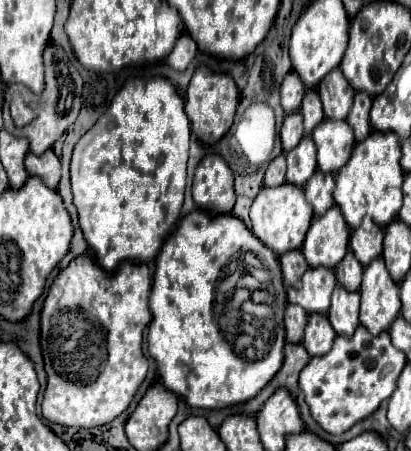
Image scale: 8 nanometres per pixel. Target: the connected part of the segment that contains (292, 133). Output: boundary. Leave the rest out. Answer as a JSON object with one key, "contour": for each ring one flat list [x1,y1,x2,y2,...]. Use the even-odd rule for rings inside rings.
{"contour":[[300,112,286,114,286,118,282,122,282,128,280,128,280,140,282,140,284,152,292,150,300,142,302,134,304,134,304,128,302,128,302,116,300,116]]}

